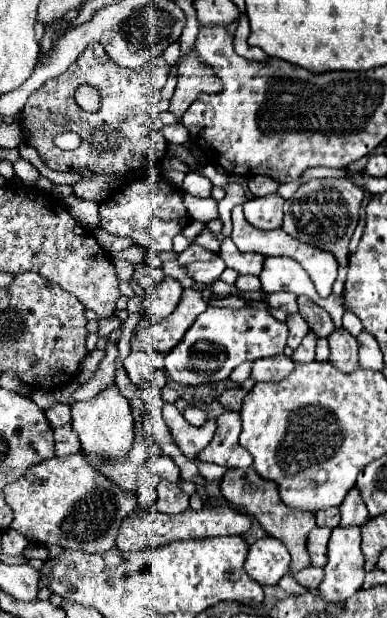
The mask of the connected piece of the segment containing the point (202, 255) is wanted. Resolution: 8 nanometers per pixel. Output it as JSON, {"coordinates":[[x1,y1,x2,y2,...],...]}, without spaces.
{"coordinates":[[191,243,191,245,179,255,179,263,185,265,185,263,193,263,193,261,211,261,211,259,215,259,215,257,219,257,219,253,211,253,211,251,207,251,207,249]]}

